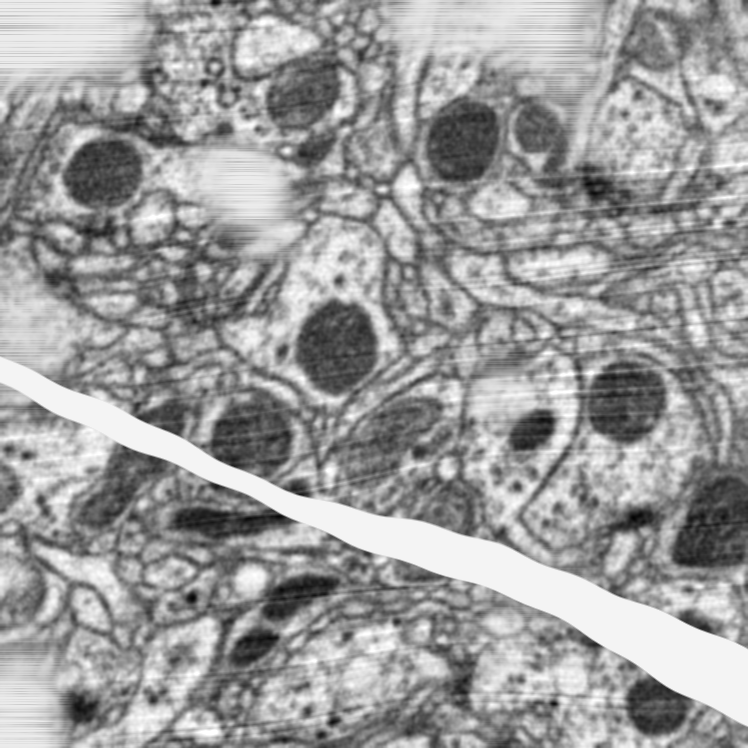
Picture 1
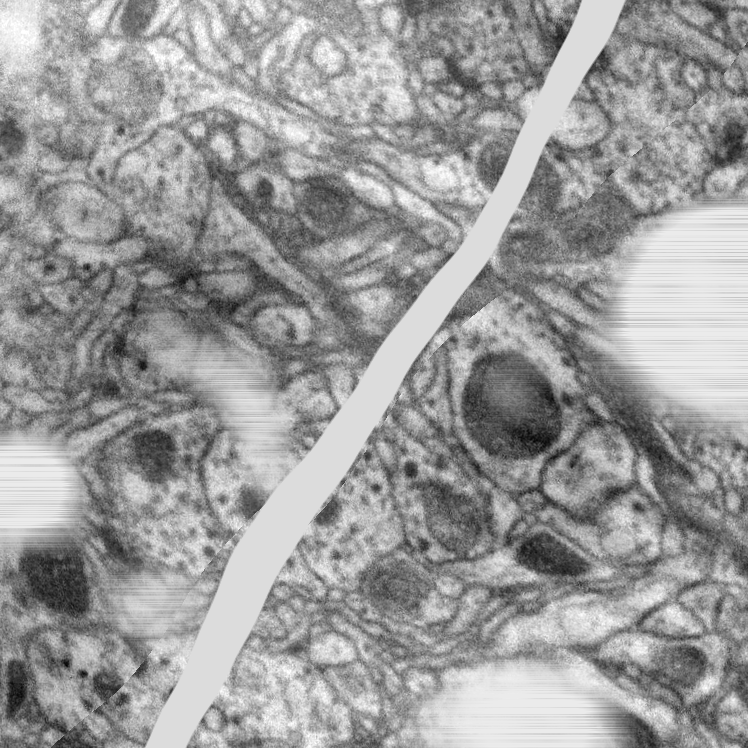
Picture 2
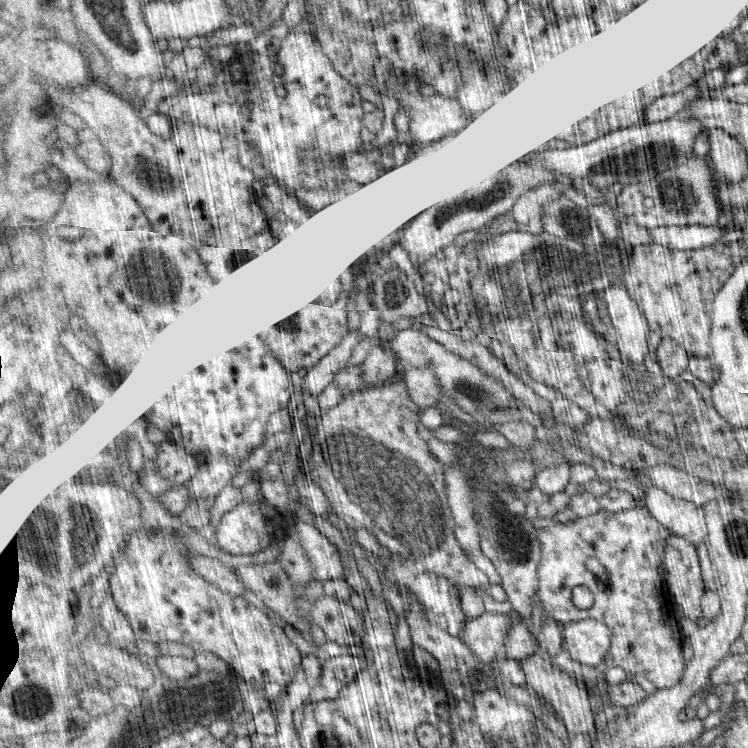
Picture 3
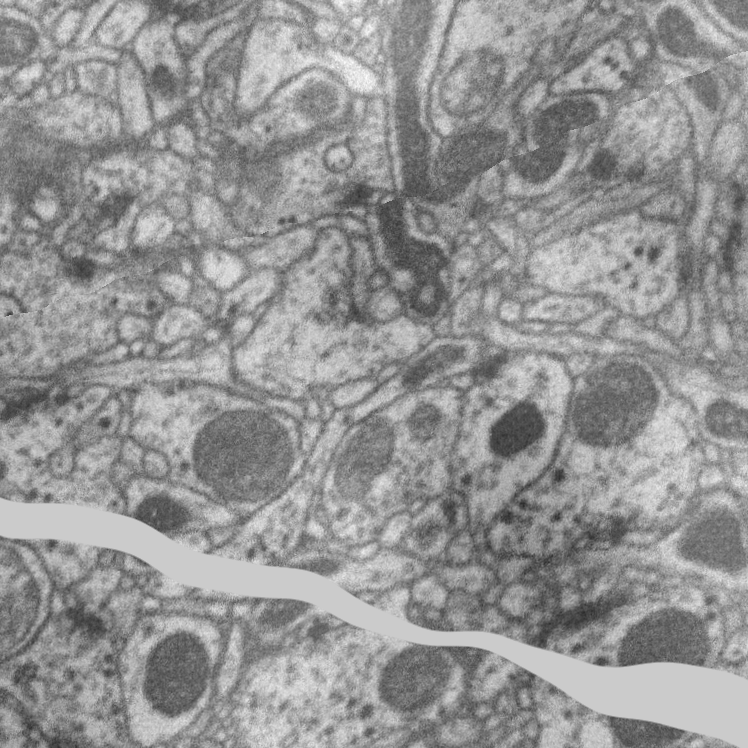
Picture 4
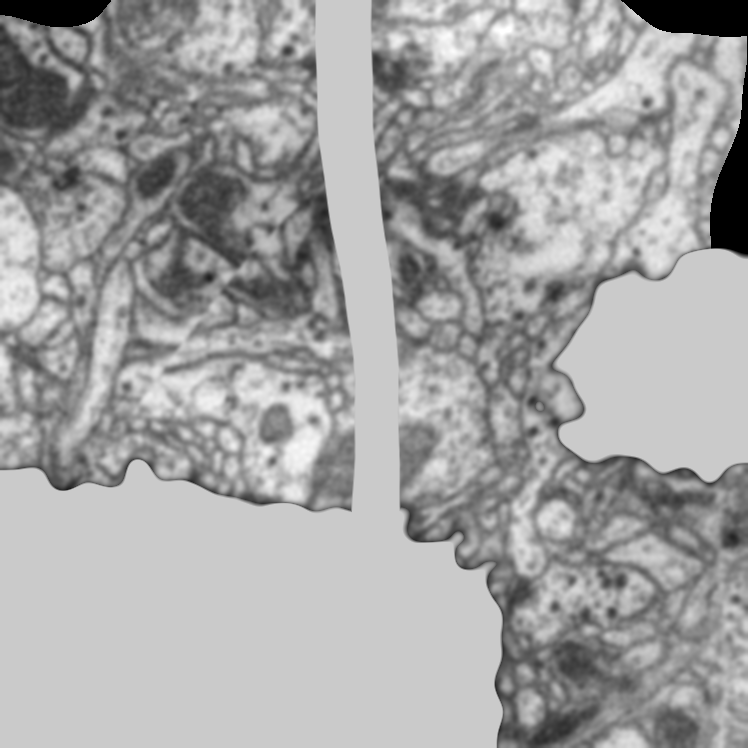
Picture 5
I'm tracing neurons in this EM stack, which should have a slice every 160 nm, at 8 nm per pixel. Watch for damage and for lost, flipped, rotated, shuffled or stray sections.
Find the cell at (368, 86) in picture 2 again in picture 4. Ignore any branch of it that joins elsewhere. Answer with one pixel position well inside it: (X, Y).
(505, 10)

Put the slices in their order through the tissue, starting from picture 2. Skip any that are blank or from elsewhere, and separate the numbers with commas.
2, 1, 4, 3, 5

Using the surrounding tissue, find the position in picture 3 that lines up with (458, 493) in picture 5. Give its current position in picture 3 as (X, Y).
(330, 526)

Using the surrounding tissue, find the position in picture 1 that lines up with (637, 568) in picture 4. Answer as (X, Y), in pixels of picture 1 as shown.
(656, 565)

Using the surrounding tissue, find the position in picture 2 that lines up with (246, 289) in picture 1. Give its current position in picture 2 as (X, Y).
(610, 370)

